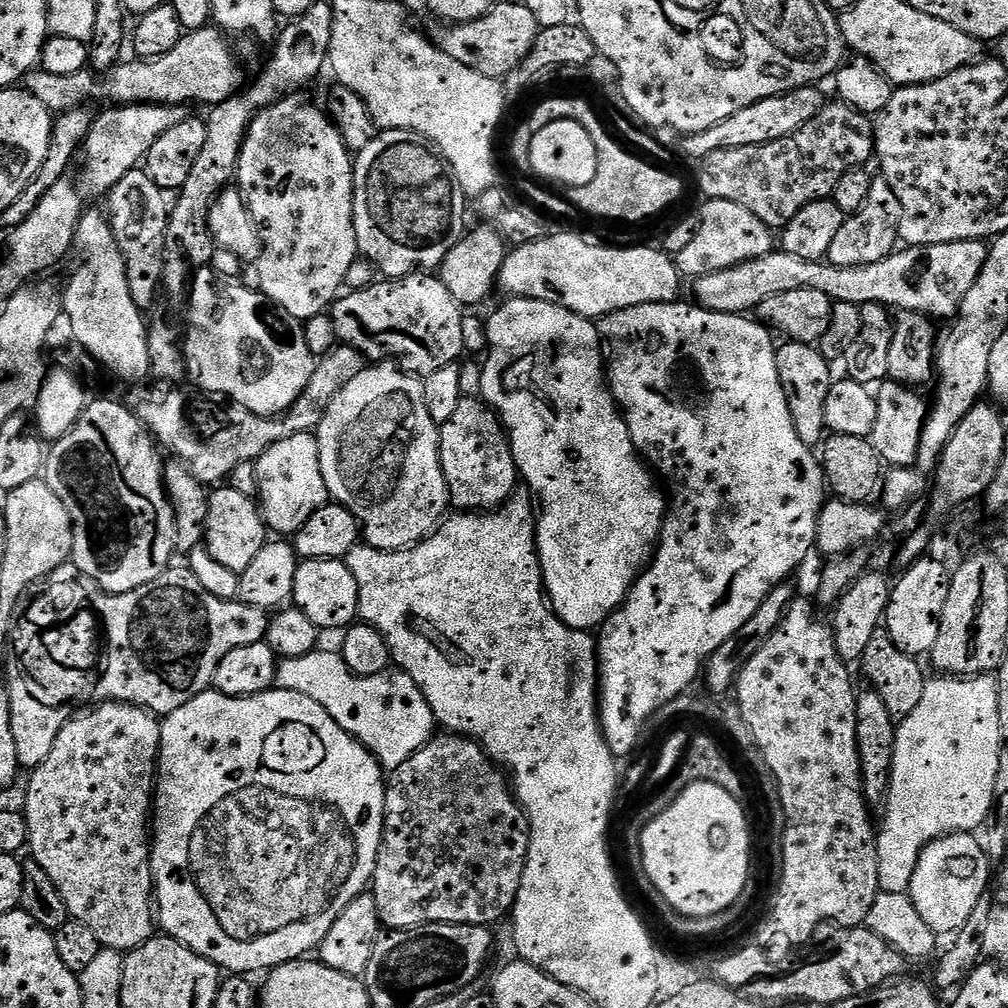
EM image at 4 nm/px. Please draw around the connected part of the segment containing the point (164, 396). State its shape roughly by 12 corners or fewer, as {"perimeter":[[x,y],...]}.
{"perimeter":[[343,342],[287,412],[215,408],[176,386],[126,403],[201,484],[227,481],[274,442],[315,433],[366,361]]}

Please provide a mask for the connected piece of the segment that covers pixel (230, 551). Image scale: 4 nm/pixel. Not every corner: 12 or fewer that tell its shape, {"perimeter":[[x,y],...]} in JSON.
{"perimeter":[[231,486],[209,495],[203,543],[242,573],[269,539],[259,503]]}

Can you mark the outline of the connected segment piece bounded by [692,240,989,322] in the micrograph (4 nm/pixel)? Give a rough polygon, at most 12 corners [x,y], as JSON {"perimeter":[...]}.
{"perimeter":[[982,240],[901,247],[839,268],[773,250],[695,277],[731,316],[789,290],[951,321]]}

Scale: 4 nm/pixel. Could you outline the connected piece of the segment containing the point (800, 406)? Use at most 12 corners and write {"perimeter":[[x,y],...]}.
{"perimeter":[[819,347],[776,350],[778,378],[798,438],[826,436],[833,365]]}

